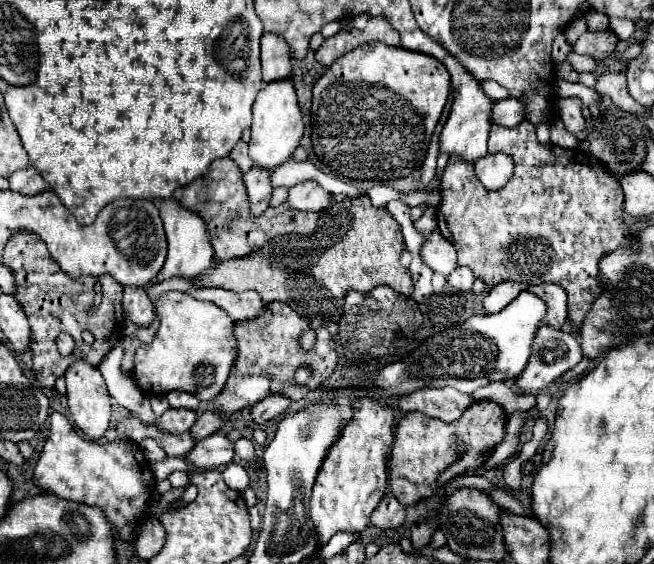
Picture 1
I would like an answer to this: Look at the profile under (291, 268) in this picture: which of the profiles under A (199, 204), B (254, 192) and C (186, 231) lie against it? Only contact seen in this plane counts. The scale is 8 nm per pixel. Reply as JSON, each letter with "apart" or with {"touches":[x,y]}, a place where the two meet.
{"A":{"touches":[271,240]},"B":"apart","C":{"touches":[205,271]}}

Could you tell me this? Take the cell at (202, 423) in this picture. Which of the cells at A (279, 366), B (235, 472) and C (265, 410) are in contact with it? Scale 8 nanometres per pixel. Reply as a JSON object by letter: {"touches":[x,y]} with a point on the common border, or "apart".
{"A":{"touches":[221,413]},"B":"apart","C":"apart"}

